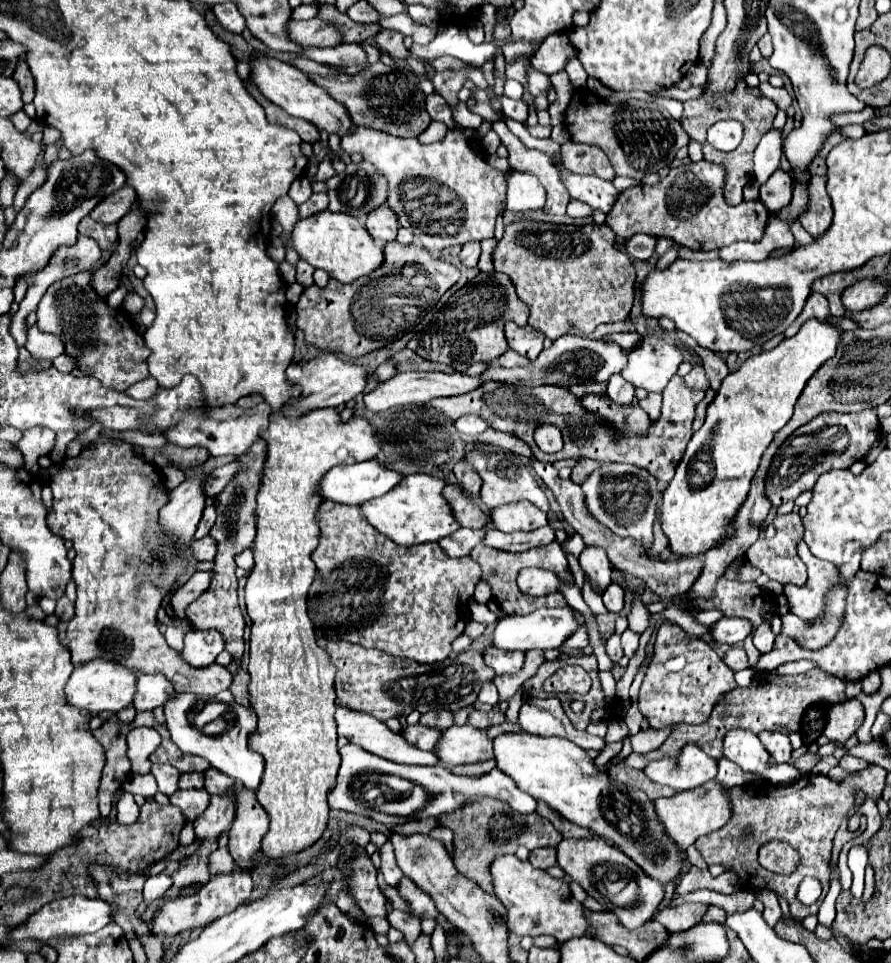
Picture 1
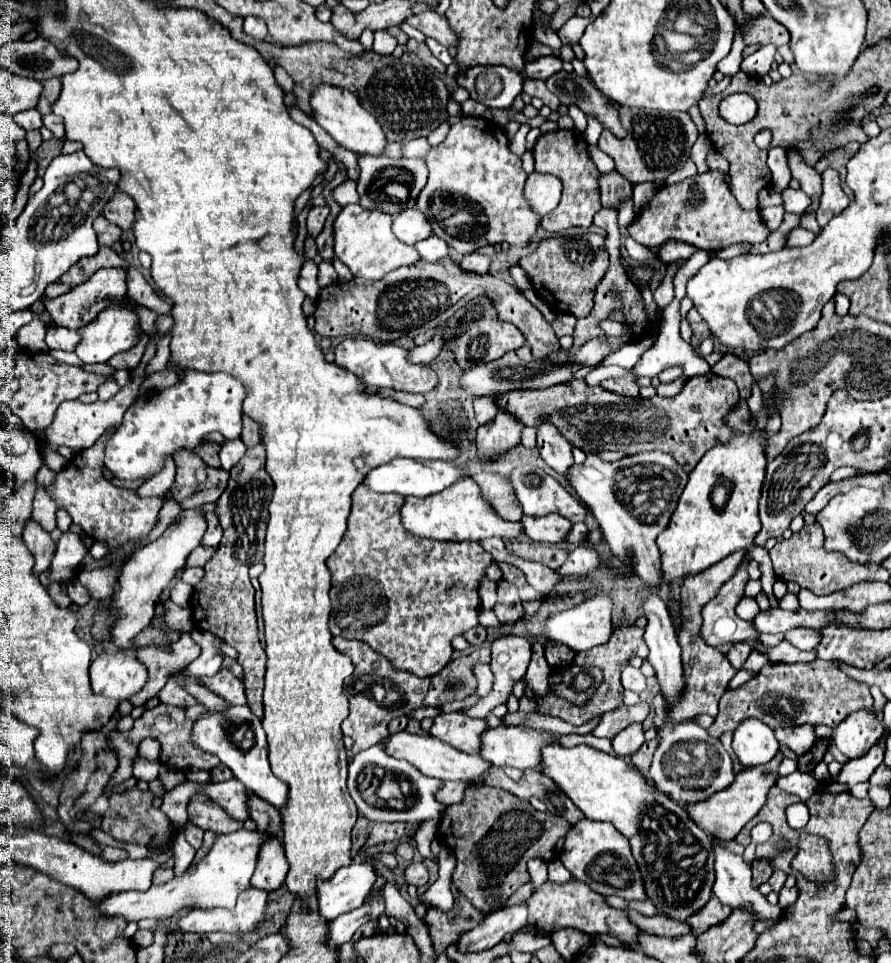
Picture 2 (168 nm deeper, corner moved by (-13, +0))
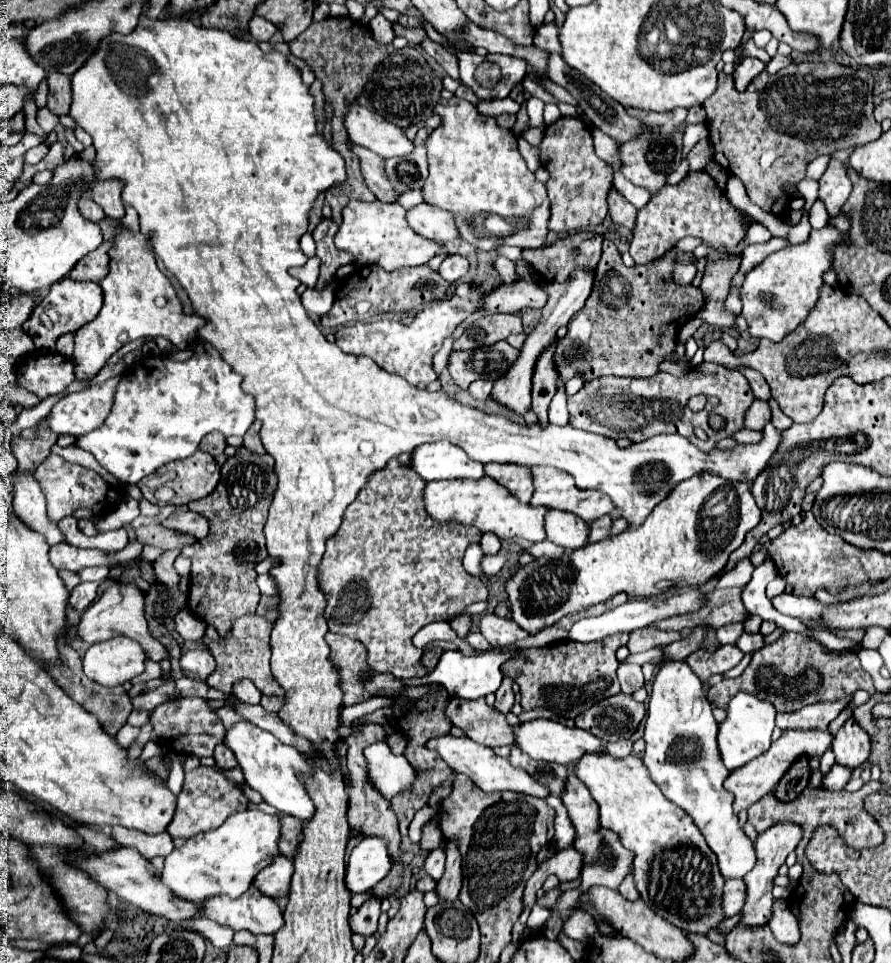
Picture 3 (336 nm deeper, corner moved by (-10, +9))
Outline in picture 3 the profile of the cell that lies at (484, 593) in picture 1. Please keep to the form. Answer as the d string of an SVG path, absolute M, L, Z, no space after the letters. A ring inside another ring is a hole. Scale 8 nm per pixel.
M484 532L482 538L480 538L480 546L482 546L484 554L496 554L498 548L502 548L502 542L500 542L500 538L496 534L486 534Z

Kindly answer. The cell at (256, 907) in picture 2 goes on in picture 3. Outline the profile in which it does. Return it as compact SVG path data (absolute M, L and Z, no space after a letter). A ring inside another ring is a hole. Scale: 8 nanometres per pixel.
M256 886L232 900L226 896L208 898L202 902L202 916L230 926L232 930L248 930L252 934L274 934L284 926L282 910L276 900L266 898Z

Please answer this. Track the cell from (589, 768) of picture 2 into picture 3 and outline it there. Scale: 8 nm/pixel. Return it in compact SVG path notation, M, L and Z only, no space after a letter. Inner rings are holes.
M586 754L582 760L574 766L576 776L588 786L592 798L600 806L600 824L620 836L620 844L626 850L634 852L632 862L632 874L636 880L636 888L640 892L640 898L662 918L666 918L670 924L678 926L680 930L688 934L702 934L706 936L710 930L718 930L722 920L726 918L722 914L722 886L724 878L718 870L716 854L706 844L704 836L700 834L698 826L692 822L688 814L682 814L682 810L672 804L662 790L652 782L644 762L636 756L628 756L624 760L612 758L606 754Z

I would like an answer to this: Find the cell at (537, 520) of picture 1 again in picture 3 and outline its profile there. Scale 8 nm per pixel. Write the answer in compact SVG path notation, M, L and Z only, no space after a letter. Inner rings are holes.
M550 510L546 514L546 536L550 542L562 546L564 550L578 550L588 544L588 524L576 514Z

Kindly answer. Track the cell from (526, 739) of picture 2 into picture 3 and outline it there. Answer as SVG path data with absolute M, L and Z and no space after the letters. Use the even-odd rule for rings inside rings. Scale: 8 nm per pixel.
M554 720L524 722L514 728L514 734L516 734L516 746L524 750L530 758L544 760L544 762L556 762L564 766L572 766L574 762L578 762L578 758L582 758L582 754L594 754L594 752L604 750L602 742L594 734L580 730L580 728L568 728Z

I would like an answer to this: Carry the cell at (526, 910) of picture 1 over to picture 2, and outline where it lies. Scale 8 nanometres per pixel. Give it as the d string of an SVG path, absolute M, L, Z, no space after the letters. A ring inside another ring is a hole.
M571 879L567 883L545 881L527 899L527 907L529 907L529 919L527 919L527 923L535 931L553 933L553 931L559 931L559 929L565 929L565 927L573 927L573 929L579 929L579 931L589 933L589 935L593 935L593 933L595 935L607 933L607 935L619 937L629 947L633 947L635 941L637 941L639 927L635 927L621 909L609 907L599 893L595 893L593 889L589 889L589 885L585 885L585 883L577 881L577 879Z

